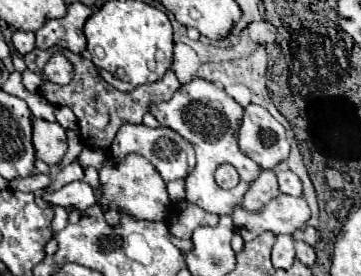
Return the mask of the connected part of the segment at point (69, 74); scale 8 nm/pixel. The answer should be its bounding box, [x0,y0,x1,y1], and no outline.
[43,54,73,84]

